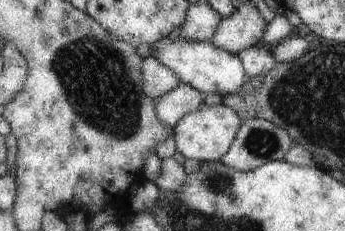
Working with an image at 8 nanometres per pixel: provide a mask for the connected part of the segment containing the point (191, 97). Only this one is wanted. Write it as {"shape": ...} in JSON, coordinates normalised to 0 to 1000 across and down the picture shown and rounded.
{"shape":[[[525,359],[513,385],[455,429],[455,498],[481,545],[501,558],[533,498],[594,459],[591,416],[577,390]]]}

